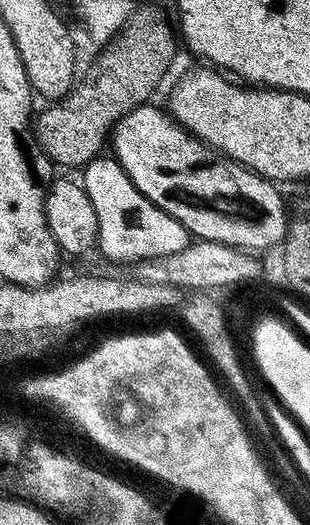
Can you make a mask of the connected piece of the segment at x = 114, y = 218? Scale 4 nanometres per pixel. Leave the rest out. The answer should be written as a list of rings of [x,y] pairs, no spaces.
[[[102,154],[83,169],[83,187],[98,215],[97,244],[109,260],[140,262],[182,251],[191,243],[188,230],[161,208],[155,207],[127,178],[121,164],[112,155]]]

